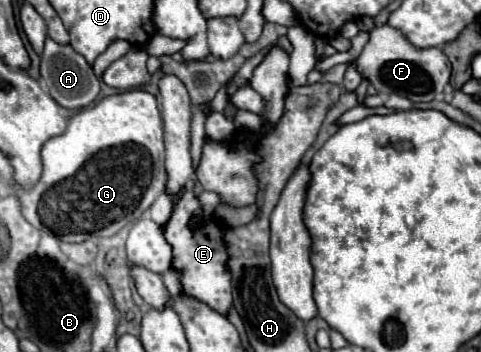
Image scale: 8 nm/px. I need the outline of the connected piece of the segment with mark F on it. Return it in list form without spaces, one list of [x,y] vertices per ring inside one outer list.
[[[382,24],[370,32],[370,38],[354,60],[356,70],[364,80],[368,80],[378,92],[400,94],[412,102],[430,102],[434,100],[444,86],[448,84],[452,66],[442,48],[416,48],[408,38],[394,26]]]

